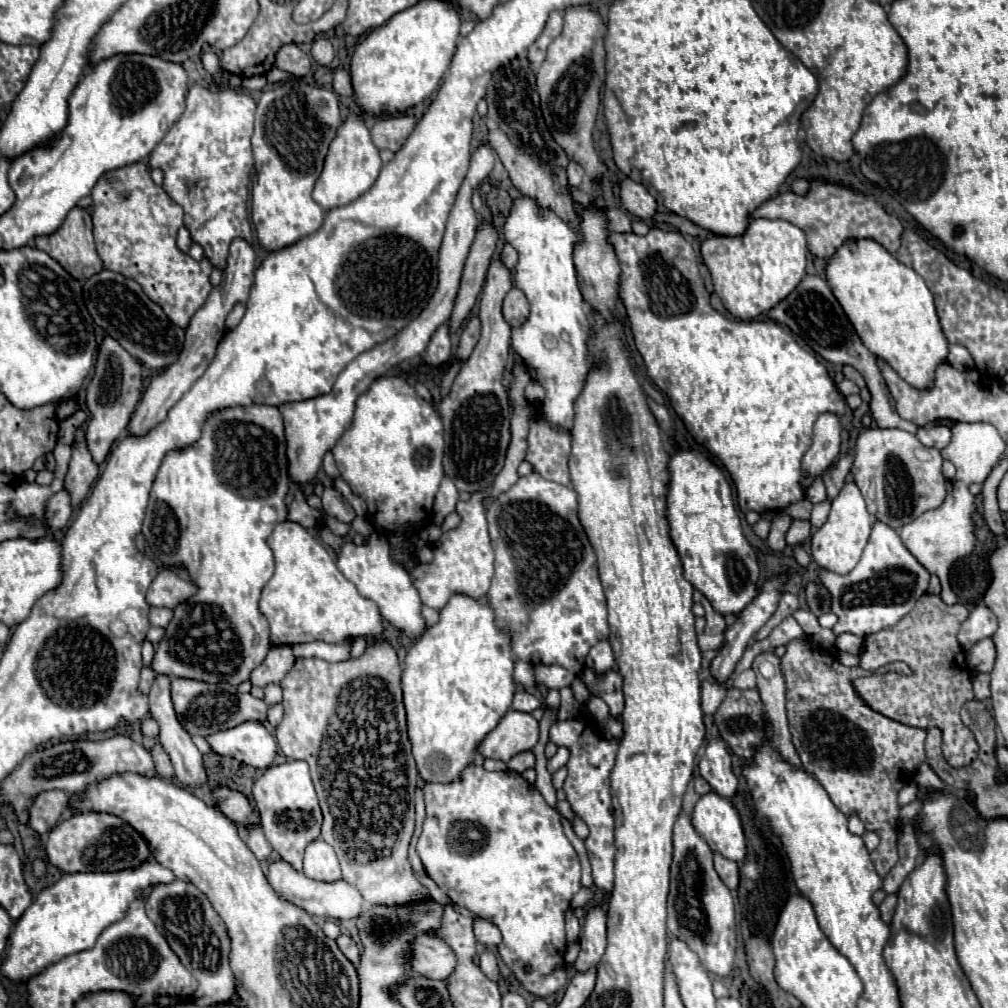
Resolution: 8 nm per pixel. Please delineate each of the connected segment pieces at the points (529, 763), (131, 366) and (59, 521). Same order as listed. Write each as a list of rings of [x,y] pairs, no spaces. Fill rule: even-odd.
[[[532,751],[518,753],[518,755],[514,755],[506,765],[508,765],[508,769],[510,769],[510,771],[524,773],[526,769],[532,769],[532,767],[534,767],[534,755],[532,755]]]
[[[104,335],[98,347],[94,377],[86,387],[86,407],[92,415],[86,425],[86,441],[96,463],[102,463],[106,459],[112,443],[126,431],[134,407],[140,401],[142,389],[142,365],[138,359],[134,359],[114,337]]]
[[[66,489],[58,491],[48,503],[46,503],[46,521],[50,531],[62,529],[72,515],[72,503],[70,503],[70,493]]]

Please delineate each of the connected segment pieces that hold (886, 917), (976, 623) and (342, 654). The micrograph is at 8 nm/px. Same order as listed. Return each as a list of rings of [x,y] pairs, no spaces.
[[[888,895],[888,897],[882,901],[882,905],[880,905],[880,915],[882,915],[882,921],[884,921],[884,923],[890,923],[890,921],[892,921],[894,909],[896,909],[896,895]]]
[[[978,605],[968,615],[968,619],[962,623],[962,629],[958,633],[958,641],[968,651],[976,641],[980,641],[984,637],[992,637],[996,629],[998,629],[998,621],[996,621],[994,613],[986,605]]]
[[[314,641],[314,643],[302,643],[302,645],[294,645],[294,657],[300,659],[310,659],[310,657],[320,657],[324,661],[346,661],[350,657],[350,647],[352,641],[346,641],[344,645],[330,645],[330,643],[322,643],[322,641]]]

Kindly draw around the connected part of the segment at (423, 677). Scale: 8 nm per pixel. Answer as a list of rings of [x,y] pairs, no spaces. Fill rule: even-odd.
[[[454,593],[440,611],[440,621],[418,637],[416,645],[406,653],[402,673],[404,705],[408,715],[408,737],[420,775],[432,783],[448,783],[460,777],[462,769],[472,763],[478,743],[490,733],[502,715],[510,709],[516,681],[514,681],[514,653],[512,639],[496,625],[494,609],[488,601],[474,599],[464,593]]]

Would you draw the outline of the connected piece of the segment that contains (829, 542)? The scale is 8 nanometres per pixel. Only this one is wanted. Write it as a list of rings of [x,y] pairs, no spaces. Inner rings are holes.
[[[846,483],[844,489],[840,491],[840,495],[832,501],[828,521],[824,523],[824,527],[820,527],[812,535],[812,545],[810,545],[812,559],[826,571],[832,571],[838,575],[850,573],[862,557],[862,551],[864,551],[870,531],[872,531],[872,523],[874,523],[874,519],[872,519],[872,515],[868,515],[858,487],[854,483]]]

